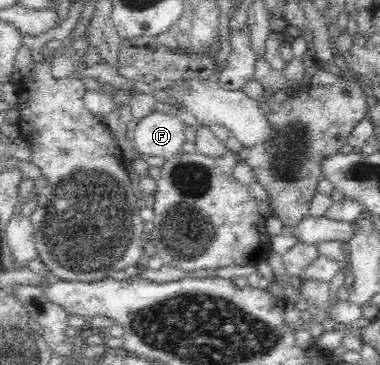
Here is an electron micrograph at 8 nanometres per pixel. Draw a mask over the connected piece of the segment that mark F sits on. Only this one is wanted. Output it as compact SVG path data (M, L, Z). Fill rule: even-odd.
M150 113L137 121L134 129L134 148L139 157L163 157L177 155L184 139L185 126L178 117L166 113Z

